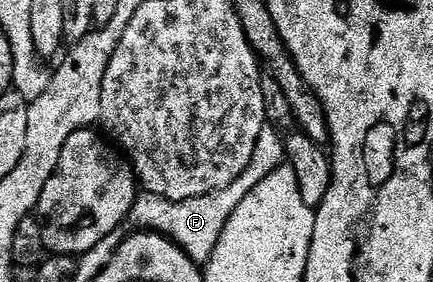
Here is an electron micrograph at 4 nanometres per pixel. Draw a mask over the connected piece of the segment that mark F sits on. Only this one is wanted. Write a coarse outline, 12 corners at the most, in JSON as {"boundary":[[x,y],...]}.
{"boundary":[[260,132],[227,187],[172,200],[147,193],[129,225],[169,237],[204,266],[240,202],[285,161],[285,137]]}

